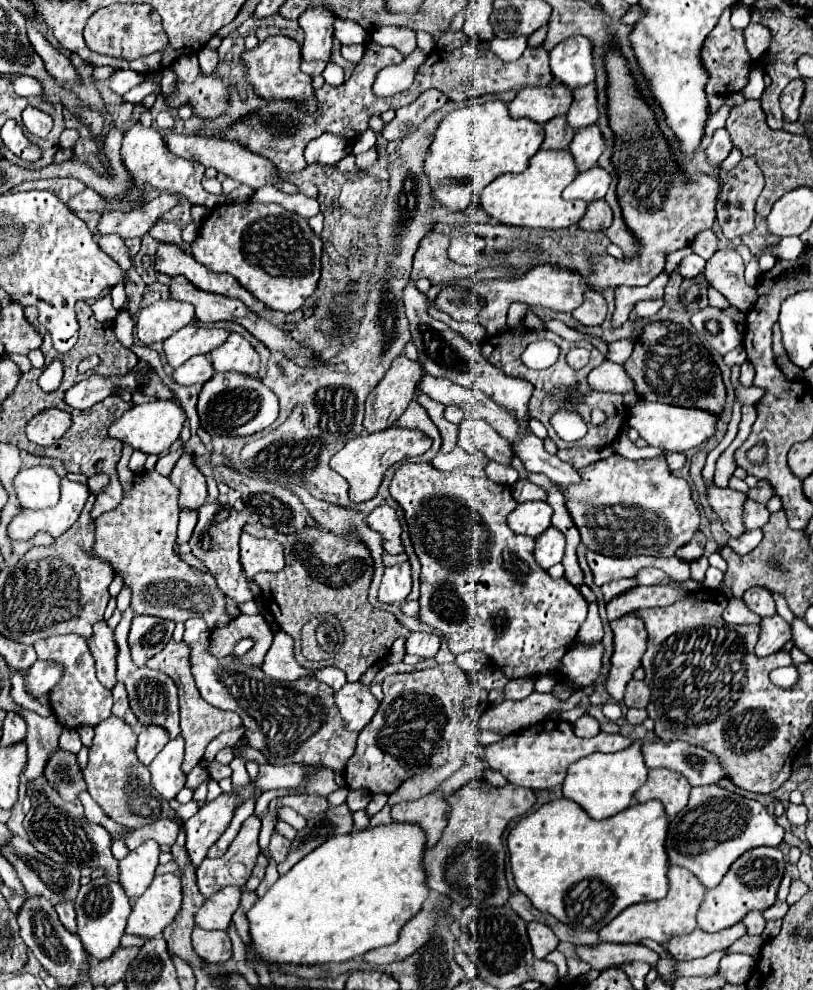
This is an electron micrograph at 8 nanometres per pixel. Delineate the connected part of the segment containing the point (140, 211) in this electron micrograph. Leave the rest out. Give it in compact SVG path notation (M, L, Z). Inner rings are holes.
M160 194L158 198L142 204L140 208L132 208L130 212L120 212L112 210L106 212L98 224L100 234L110 234L116 232L124 240L126 238L142 238L148 234L152 224L162 218L164 212L168 212L176 204L176 196L172 194Z

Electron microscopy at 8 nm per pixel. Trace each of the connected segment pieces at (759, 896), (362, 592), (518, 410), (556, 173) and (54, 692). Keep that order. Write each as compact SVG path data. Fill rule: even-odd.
M760 846L754 848L752 852L746 852L732 864L720 886L706 892L698 912L698 928L706 932L718 932L740 922L752 910L770 908L776 902L778 886L784 878L784 872L786 872L786 858L780 852L780 848Z
M246 524L244 530L256 538L274 538L280 544L284 544L284 556L288 568L276 574L260 572L256 574L256 582L262 588L262 604L268 606L276 624L294 638L294 654L300 666L304 668L336 666L346 672L350 682L356 682L366 668L382 662L388 656L390 646L398 636L406 638L410 634L410 630L402 626L392 612L378 610L368 602L368 590L374 574L374 560L362 540L352 538L350 534L324 532L310 524L294 534L278 534L262 524ZM326 612L338 616L338 620L344 626L346 640L340 652L336 652L336 656L332 656L330 660L310 662L300 652L300 628L312 616Z
M410 280L408 286L402 292L402 302L406 308L406 316L410 322L410 332L412 332L412 342L418 348L418 360L424 368L434 378L446 378L458 386L464 388L478 388L484 394L488 394L496 404L508 408L516 420L520 420L520 426L528 426L528 400L532 396L532 384L522 378L512 378L506 376L500 368L494 368L482 354L480 350L462 334L450 330L444 322L438 322L428 316L428 304L426 296L416 288L416 282Z
M540 150L530 166L520 174L498 176L484 192L480 192L482 208L496 218L500 224L512 224L522 228L568 228L578 224L588 210L588 202L572 200L566 202L560 194L576 178L578 168L570 150Z
M78 634L52 636L52 638L44 638L44 640L36 640L34 648L36 648L38 658L56 660L64 666L62 680L50 690L52 712L58 716L62 726L66 726L66 728L78 728L82 724L96 726L100 720L106 720L110 716L112 694L96 678L96 666L94 666L92 654L88 652L88 644L86 644L84 636L78 636Z

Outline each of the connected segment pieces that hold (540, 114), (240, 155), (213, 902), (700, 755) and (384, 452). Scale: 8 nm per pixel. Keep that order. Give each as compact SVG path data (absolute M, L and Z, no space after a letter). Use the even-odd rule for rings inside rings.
M564 84L526 86L510 102L512 118L530 118L540 124L554 116L566 114L572 104L572 90Z
M168 134L168 136L164 136L164 142L178 156L188 156L188 158L200 160L200 164L212 166L218 172L230 176L232 180L236 180L240 184L248 184L254 190L268 186L268 184L282 182L278 168L268 158L244 150L244 148L240 148L240 144L234 144L234 142L228 142L228 140L216 140L216 138L202 138L202 136L180 136L180 134Z
M226 886L212 894L196 912L196 926L204 930L226 930L240 904L240 896L242 892L236 886Z
M682 740L652 742L642 746L648 768L672 768L682 772L692 786L718 784L726 778L722 762L708 750Z
M390 426L382 432L364 432L358 434L354 438L350 438L346 442L346 446L330 460L330 466L348 480L350 484L350 500L354 502L364 502L376 496L380 480L384 478L384 472L396 464L402 462L406 458L414 458L424 454L428 448L432 446L432 440L420 432L420 430L410 430L410 428L402 428L402 426Z

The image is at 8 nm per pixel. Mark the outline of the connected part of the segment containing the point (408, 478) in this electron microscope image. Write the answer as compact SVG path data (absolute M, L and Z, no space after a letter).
M404 462L400 464L400 468L394 472L394 478L390 482L390 494L392 498L398 500L398 504L404 508L406 512L406 522L410 528L410 538L414 544L414 550L420 558L422 564L422 574L420 574L420 620L436 630L440 630L444 634L444 638L448 640L448 648L452 654L458 652L466 652L466 650L478 650L484 652L492 664L502 670L510 680L514 678L526 678L526 676L552 676L556 678L560 666L562 666L562 658L568 652L568 648L572 646L572 642L576 640L576 634L582 626L582 622L586 620L586 612L588 612L588 602L584 600L584 596L580 594L578 588L574 588L572 584L568 584L566 576L554 580L546 570L542 570L536 560L534 560L534 544L536 540L532 536L524 536L524 534L516 534L506 526L506 514L510 510L516 508L516 500L510 492L508 486L492 482L486 472L482 468L466 468L466 470L452 470L452 472L442 472L436 470L432 464L420 464L420 462Z

